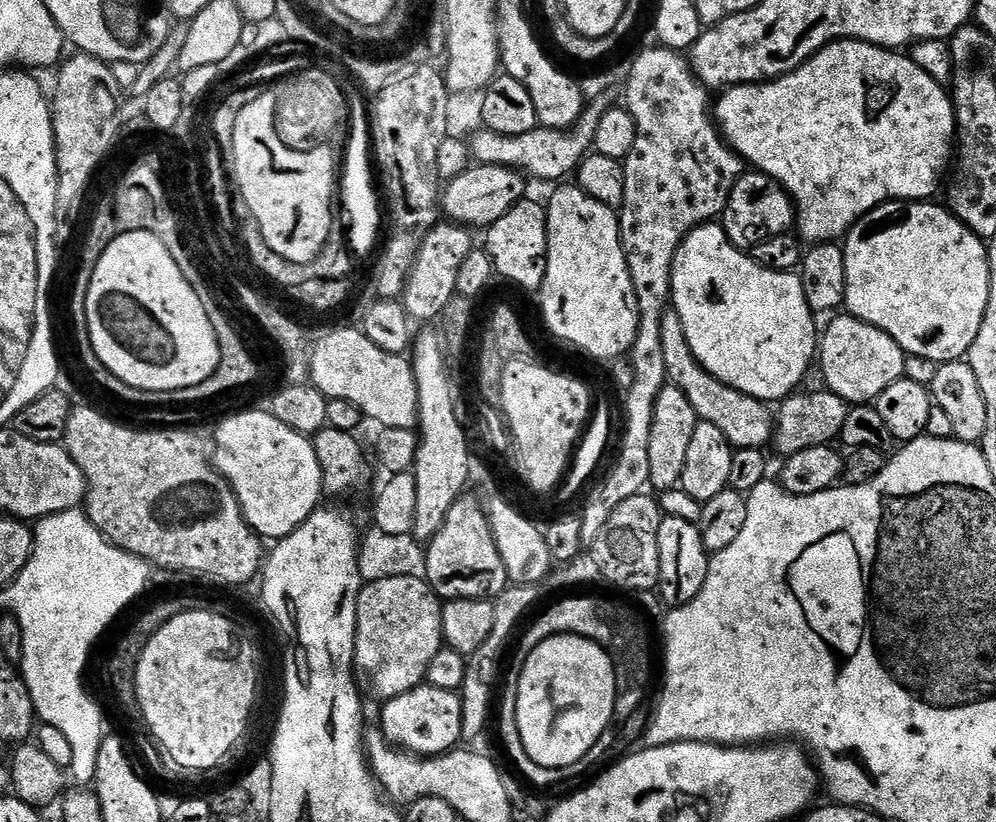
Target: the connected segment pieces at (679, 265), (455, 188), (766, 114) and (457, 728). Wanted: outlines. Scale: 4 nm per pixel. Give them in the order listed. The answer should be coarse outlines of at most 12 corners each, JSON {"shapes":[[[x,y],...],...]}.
{"shapes":[[[700,224],[671,307],[694,358],[765,402],[801,387],[818,333],[796,272]],[[469,167],[445,185],[443,213],[489,228],[527,195],[523,173]],[[836,40],[719,93],[805,245],[927,201],[958,140],[911,55]],[[425,682],[383,701],[379,731],[414,756],[461,743],[459,692]]]}

